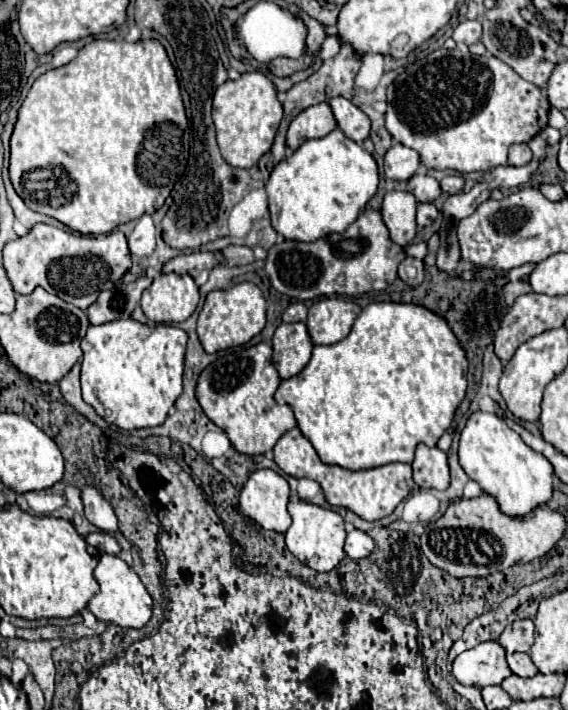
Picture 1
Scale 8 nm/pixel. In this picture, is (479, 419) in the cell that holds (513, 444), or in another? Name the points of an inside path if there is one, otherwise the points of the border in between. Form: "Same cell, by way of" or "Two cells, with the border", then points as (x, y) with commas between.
Same cell, by way of (489, 442)

